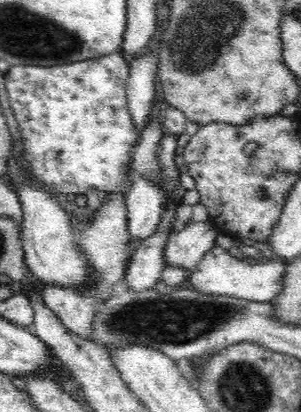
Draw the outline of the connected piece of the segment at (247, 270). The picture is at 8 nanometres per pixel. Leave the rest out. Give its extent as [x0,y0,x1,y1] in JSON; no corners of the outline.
[188,245,284,303]

